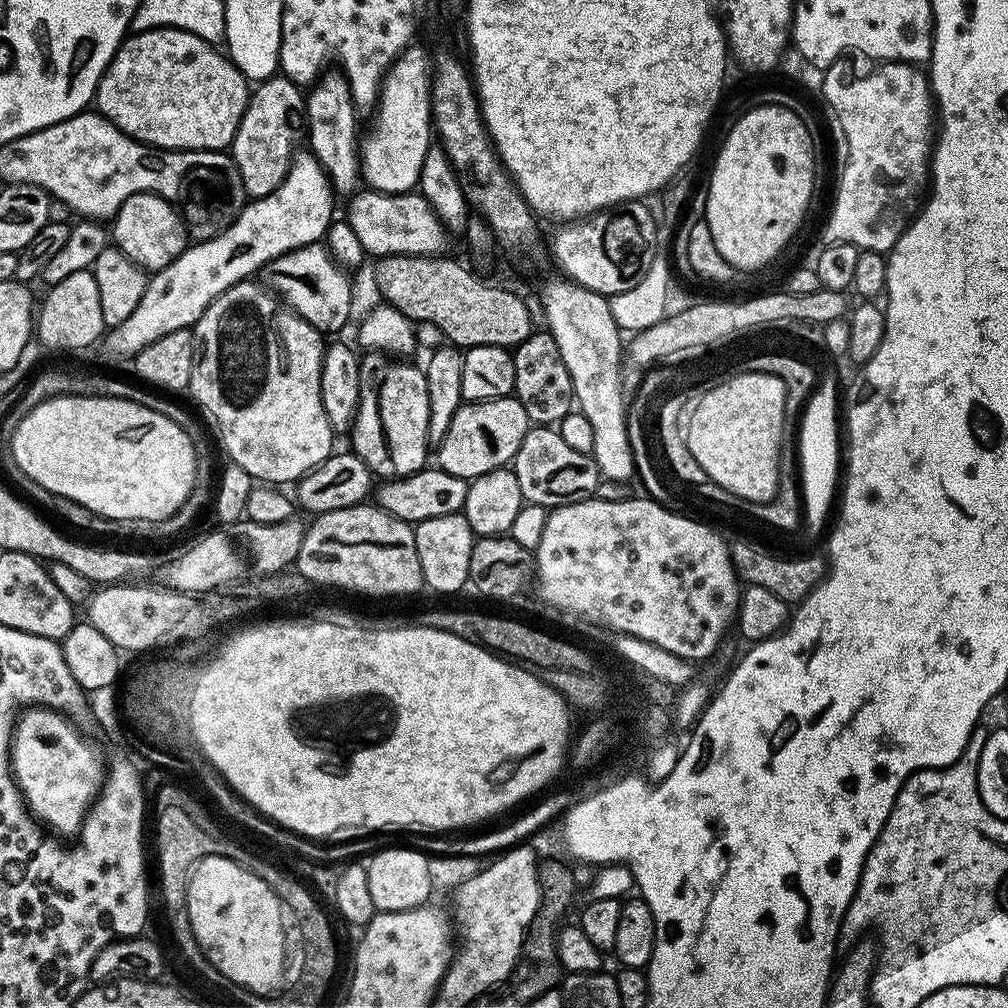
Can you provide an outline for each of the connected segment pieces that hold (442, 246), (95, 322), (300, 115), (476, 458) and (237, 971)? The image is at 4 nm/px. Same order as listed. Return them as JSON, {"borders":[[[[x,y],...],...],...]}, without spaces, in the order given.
{"borders":[[[[360,190],[349,200],[352,201],[346,213],[348,225],[350,230],[354,230],[358,242],[362,242],[362,250],[369,257],[439,256],[449,251],[450,233],[419,191],[390,194]]],[[[78,270],[78,274],[69,274],[62,282],[51,285],[44,296],[44,302],[39,303],[38,313],[34,318],[34,336],[48,348],[57,348],[60,352],[76,352],[79,348],[88,348],[96,339],[105,335],[106,329],[102,322],[102,298],[98,298],[98,282],[96,273],[92,270]]],[[[277,74],[268,80],[259,81],[251,89],[248,105],[242,114],[242,122],[238,122],[238,130],[230,145],[232,161],[238,166],[238,174],[242,178],[242,186],[249,197],[269,196],[286,178],[292,165],[292,158],[297,151],[296,132],[292,128],[303,129],[306,124],[306,96],[301,85],[295,84],[283,74]]],[[[515,395],[494,398],[493,400],[473,400],[461,404],[454,414],[442,442],[438,445],[440,460],[438,467],[444,472],[454,474],[458,478],[469,482],[482,474],[490,474],[499,468],[508,468],[513,458],[518,454],[518,446],[522,446],[522,438],[530,427],[530,421],[522,402],[518,402]]],[[[209,854],[192,869],[188,878],[186,918],[192,924],[192,933],[203,948],[208,961],[228,979],[229,985],[247,988],[249,992],[272,990],[284,976],[284,916],[282,901],[269,884],[262,882],[251,867],[231,860],[228,856]]]]}

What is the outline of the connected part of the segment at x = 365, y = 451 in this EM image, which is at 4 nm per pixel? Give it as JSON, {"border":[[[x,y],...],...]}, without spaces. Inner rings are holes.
{"border":[[[368,354],[360,362],[360,412],[356,415],[356,423],[350,433],[350,448],[362,458],[362,462],[366,462],[368,469],[380,478],[412,476],[429,463],[430,398],[426,394],[424,369],[406,363],[410,362],[401,362],[384,354]]]}

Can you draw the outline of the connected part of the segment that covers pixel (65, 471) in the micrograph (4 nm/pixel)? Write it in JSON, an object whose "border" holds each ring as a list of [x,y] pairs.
{"border":[[[95,394],[86,396],[55,396],[30,410],[26,418],[12,432],[10,437],[10,449],[13,454],[13,460],[25,477],[31,483],[42,486],[50,490],[55,496],[65,496],[82,506],[86,506],[91,512],[96,512],[100,516],[105,516],[111,520],[165,520],[170,518],[178,511],[185,507],[189,496],[192,495],[192,487],[196,481],[196,455],[194,446],[190,438],[170,418],[158,414],[154,410],[146,410],[146,406],[138,406],[129,400],[119,400],[118,398],[98,398]]]}

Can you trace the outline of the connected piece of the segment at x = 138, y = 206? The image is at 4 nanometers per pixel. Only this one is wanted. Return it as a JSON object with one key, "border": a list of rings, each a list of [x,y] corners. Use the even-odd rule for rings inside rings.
{"border":[[[139,192],[126,198],[111,221],[110,236],[126,258],[149,273],[161,272],[186,247],[186,225],[179,211],[155,192]]]}

